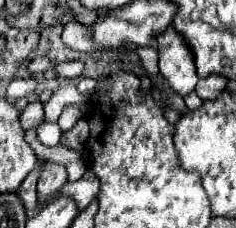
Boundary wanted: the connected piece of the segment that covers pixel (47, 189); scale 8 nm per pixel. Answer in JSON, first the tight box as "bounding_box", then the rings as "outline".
{"bounding_box":[37,161,67,207],"outline":[[[47,161],[47,165],[43,167],[43,173],[39,177],[39,183],[37,183],[37,197],[39,197],[37,207],[43,207],[49,197],[59,195],[59,189],[65,183],[67,183],[67,171],[65,171],[65,167]]]}

